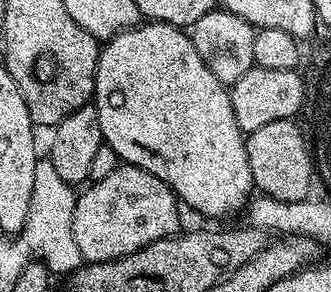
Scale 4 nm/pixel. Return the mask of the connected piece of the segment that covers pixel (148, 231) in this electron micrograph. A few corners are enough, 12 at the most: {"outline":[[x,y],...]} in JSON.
{"outline":[[120,163],[76,196],[84,262],[180,232],[179,198]]}

